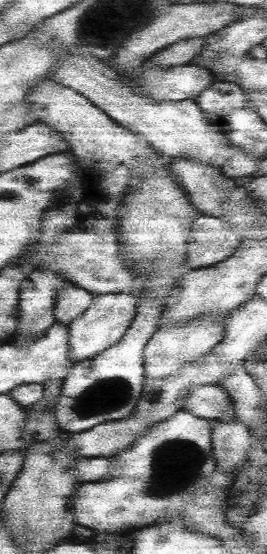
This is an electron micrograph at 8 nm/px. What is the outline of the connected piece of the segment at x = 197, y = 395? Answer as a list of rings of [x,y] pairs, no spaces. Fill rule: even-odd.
[[[218,384],[195,385],[183,401],[183,409],[197,417],[219,420],[236,419],[233,402],[227,390]]]

